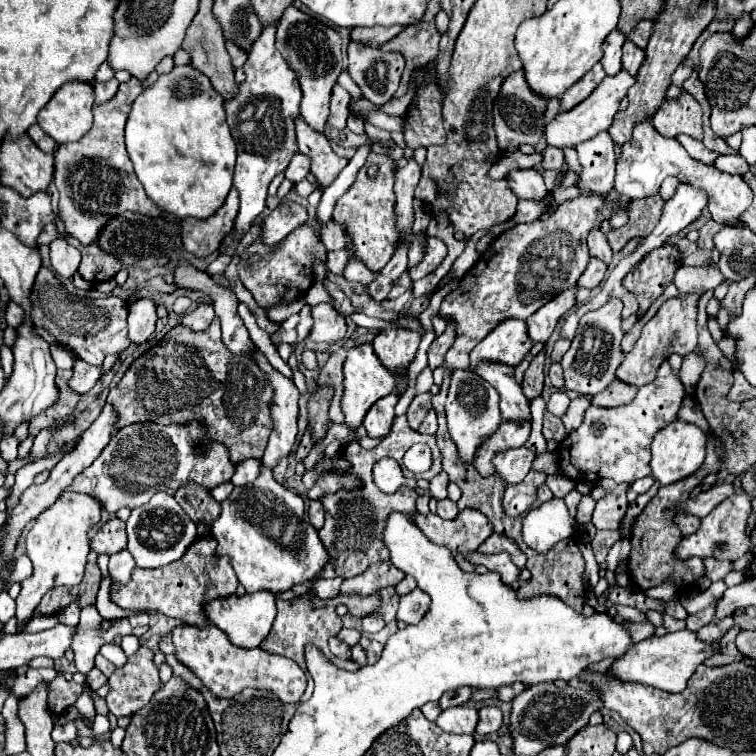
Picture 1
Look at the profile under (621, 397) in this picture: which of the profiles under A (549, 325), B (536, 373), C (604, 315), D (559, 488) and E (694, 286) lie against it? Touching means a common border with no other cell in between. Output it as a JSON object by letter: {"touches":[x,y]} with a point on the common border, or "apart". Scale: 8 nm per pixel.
{"A":"apart","B":"apart","C":{"touches":[603,389]},"D":"apart","E":"apart"}

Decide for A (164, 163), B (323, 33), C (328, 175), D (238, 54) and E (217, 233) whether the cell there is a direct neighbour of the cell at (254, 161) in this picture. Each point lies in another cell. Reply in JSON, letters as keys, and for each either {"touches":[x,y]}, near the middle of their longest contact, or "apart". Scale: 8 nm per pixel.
{"A":{"touches":[234,141]},"B":{"touches":[290,67]},"C":{"touches":[295,133]},"D":{"touches":[247,59]},"E":{"touches":[236,214]}}

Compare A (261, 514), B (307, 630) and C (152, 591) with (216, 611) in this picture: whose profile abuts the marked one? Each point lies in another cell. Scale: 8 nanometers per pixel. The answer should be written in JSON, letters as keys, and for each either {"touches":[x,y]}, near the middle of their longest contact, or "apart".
{"A":{"touches":[262,590]},"B":{"touches":[272,623]},"C":{"touches":[209,601]}}

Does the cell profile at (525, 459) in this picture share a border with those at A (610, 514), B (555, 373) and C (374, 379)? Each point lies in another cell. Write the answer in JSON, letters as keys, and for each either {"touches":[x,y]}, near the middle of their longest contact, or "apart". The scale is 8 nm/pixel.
{"A":"apart","B":"apart","C":"apart"}

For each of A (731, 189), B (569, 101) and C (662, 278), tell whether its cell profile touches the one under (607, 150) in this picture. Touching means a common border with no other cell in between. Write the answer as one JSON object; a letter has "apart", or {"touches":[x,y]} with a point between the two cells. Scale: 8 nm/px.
{"A":{"touches":[615,172]},"B":"apart","C":"apart"}

